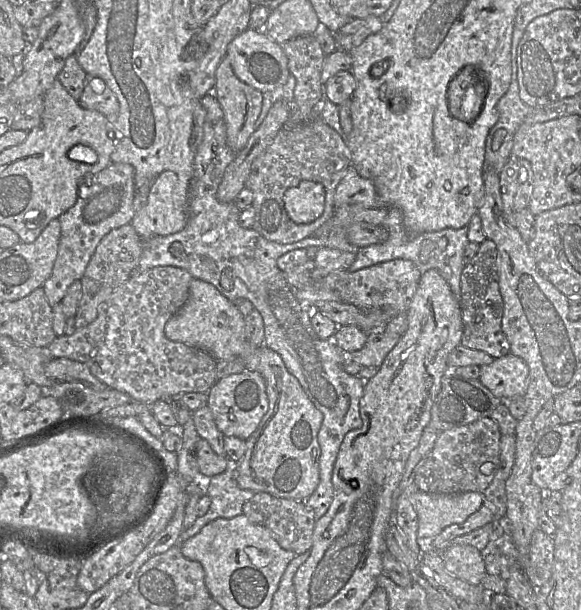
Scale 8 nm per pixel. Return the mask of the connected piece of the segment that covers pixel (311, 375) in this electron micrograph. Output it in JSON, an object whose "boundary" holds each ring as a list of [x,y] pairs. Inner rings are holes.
{"boundary":[[[214,93],[205,95],[201,99],[201,104],[205,110],[205,122],[203,138],[194,157],[193,175],[188,188],[187,224],[179,232],[152,236],[143,240],[141,258],[131,276],[139,275],[157,266],[179,267],[188,271],[193,278],[211,283],[231,302],[238,298],[248,299],[260,312],[264,322],[264,345],[280,355],[287,370],[298,380],[308,398],[323,415],[317,434],[320,447],[319,482],[305,500],[299,500],[303,501],[306,508],[312,512],[316,521],[327,511],[332,500],[332,471],[342,440],[347,432],[362,426],[359,400],[365,380],[345,372],[343,362],[346,360],[346,354],[335,345],[333,340],[323,340],[317,336],[310,321],[312,307],[294,296],[292,286],[277,266],[277,259],[291,250],[324,247],[327,239],[312,235],[298,242],[281,244],[264,238],[252,228],[243,228],[239,225],[241,210],[234,202],[222,203],[216,196],[227,166],[236,157],[236,153],[227,144],[224,112]]]}

